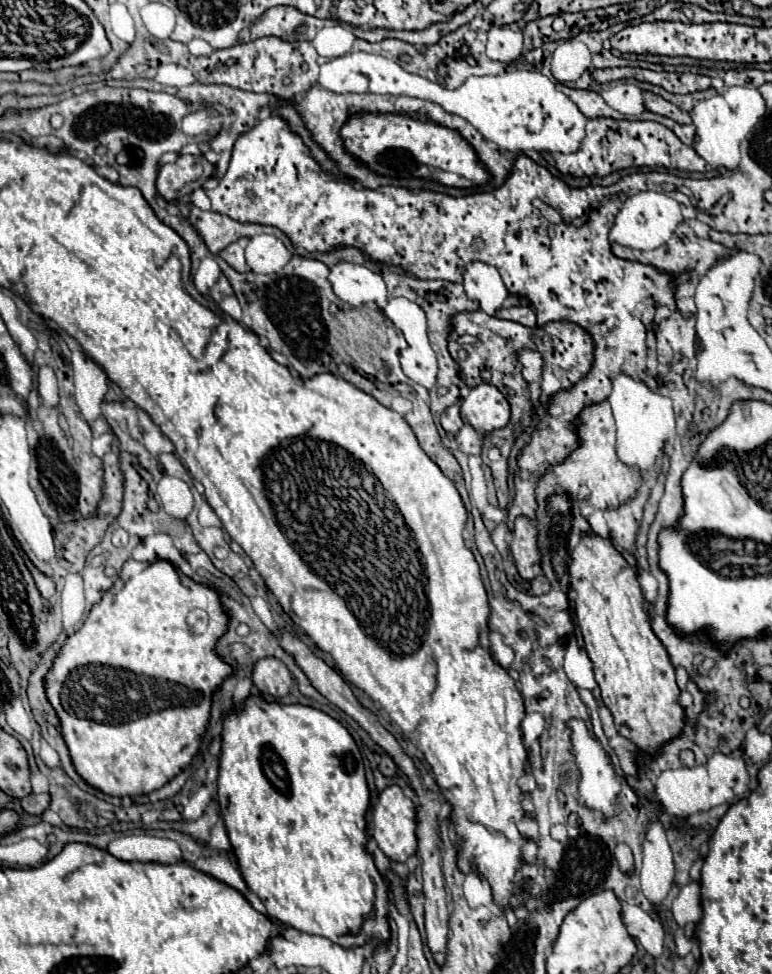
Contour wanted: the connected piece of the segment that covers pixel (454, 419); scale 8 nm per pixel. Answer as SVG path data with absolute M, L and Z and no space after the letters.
M459 404L449 406L449 408L441 414L441 426L443 426L443 430L445 430L447 434L451 434L451 436L455 436L455 434L461 430L463 420L461 420L461 416L459 416Z

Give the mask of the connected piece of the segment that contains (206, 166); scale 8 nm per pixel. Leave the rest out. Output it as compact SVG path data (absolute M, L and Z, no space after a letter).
M179 156L177 162L159 168L157 192L165 200L179 200L201 188L215 172L205 156Z

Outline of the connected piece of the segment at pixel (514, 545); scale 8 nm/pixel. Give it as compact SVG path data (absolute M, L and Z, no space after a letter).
M525 516L515 518L513 540L509 544L509 554L521 574L521 578L531 580L541 574L539 552L537 552L537 530L527 524Z

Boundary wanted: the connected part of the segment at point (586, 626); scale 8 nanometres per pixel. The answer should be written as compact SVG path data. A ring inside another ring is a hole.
M595 532L583 534L567 560L567 574L571 578L571 590L575 590L575 620L585 640L585 650L593 662L595 680L601 688L601 698L615 718L615 726L621 736L633 740L637 750L657 754L657 750L683 728L683 708L677 704L679 686L675 682L675 668L667 656L665 646L653 634L649 616L643 610L643 594L635 576L635 570L621 556L611 538L603 538Z

